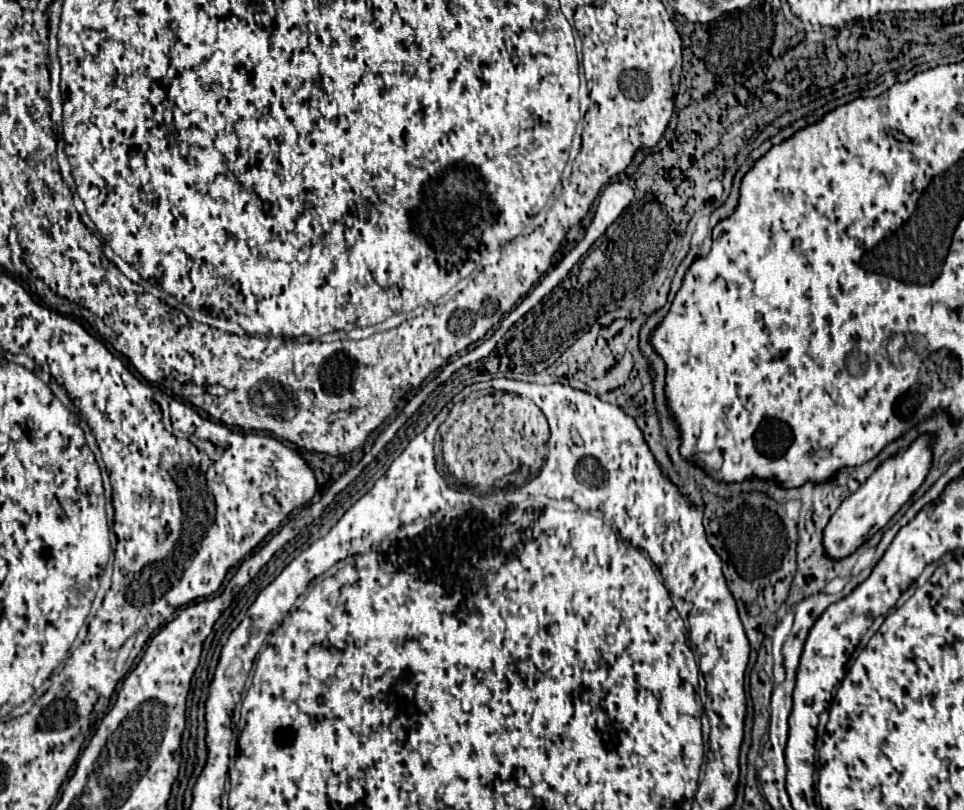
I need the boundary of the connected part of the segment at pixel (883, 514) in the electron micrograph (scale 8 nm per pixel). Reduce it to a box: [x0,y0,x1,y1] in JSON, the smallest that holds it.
[823,435,931,561]

